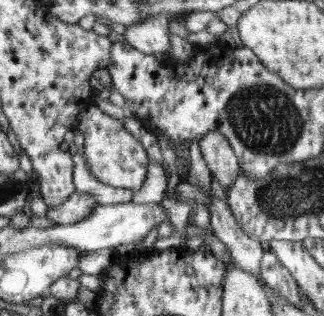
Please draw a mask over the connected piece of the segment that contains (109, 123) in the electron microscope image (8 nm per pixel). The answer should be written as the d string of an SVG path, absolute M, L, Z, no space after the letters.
M91 105L81 113L77 127L84 135L83 153L87 157L90 175L117 189L139 191L149 174L149 156L143 145L126 129L124 119L109 117L101 107Z

